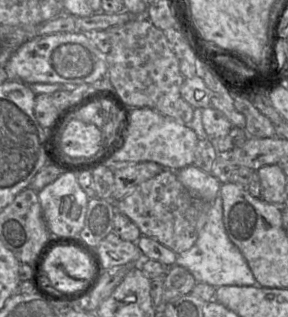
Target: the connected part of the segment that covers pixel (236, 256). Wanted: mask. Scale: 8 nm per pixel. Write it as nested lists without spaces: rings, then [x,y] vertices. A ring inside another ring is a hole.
[[[218,195],[212,202],[206,223],[195,244],[177,255],[176,264],[186,268],[197,283],[220,286],[255,286],[257,281],[239,248],[230,240],[223,221],[223,201]]]

